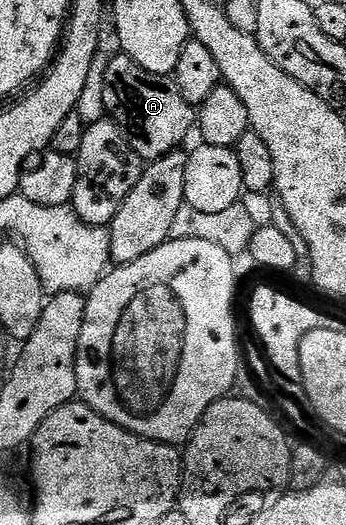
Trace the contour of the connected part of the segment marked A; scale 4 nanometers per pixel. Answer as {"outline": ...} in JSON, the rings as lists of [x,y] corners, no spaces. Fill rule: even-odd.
{"outline":[[[121,52],[115,54],[115,58],[111,57],[107,61],[104,72],[104,104],[107,115],[126,133],[126,139],[130,141],[132,148],[141,158],[147,163],[155,162],[165,154],[171,154],[179,149],[183,145],[181,142],[189,136],[190,130],[192,134],[196,126],[195,107],[190,106],[188,100],[184,100],[184,96],[180,96],[180,88],[176,88],[173,77],[153,74],[140,68],[136,60],[127,58],[125,54]]]}

